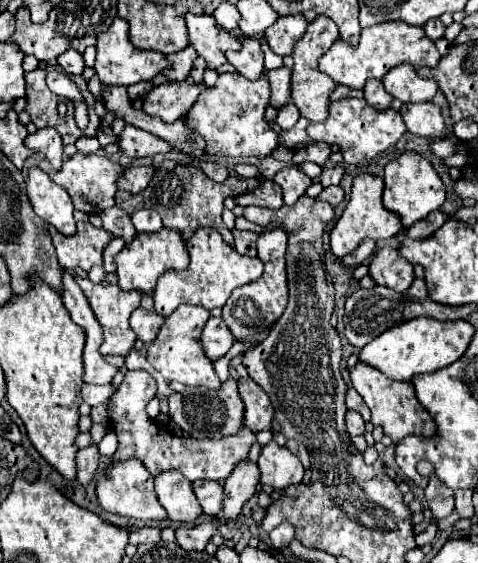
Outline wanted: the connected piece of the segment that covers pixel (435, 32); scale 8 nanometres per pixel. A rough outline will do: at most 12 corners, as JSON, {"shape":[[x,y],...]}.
{"shape":[[439,18],[423,26],[431,40],[439,40],[445,26]]}

